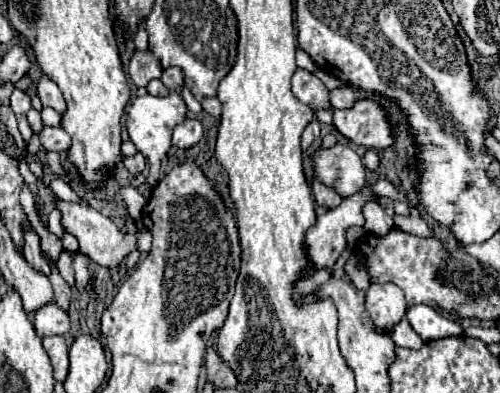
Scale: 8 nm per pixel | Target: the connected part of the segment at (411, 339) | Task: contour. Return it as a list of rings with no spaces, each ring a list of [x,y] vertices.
[[[405,318],[393,326],[391,338],[397,346],[405,346],[405,348],[413,348],[413,350],[419,350],[423,346],[423,340],[417,336],[417,332],[413,332],[413,328],[409,328],[409,320],[405,320]]]

